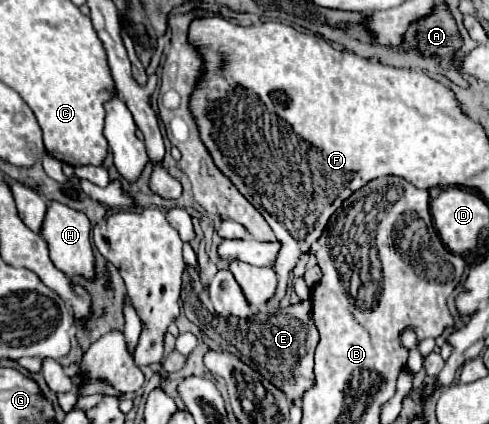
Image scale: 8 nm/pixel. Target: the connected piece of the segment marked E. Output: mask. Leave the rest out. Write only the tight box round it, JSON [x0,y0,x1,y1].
[181,271,319,401]

